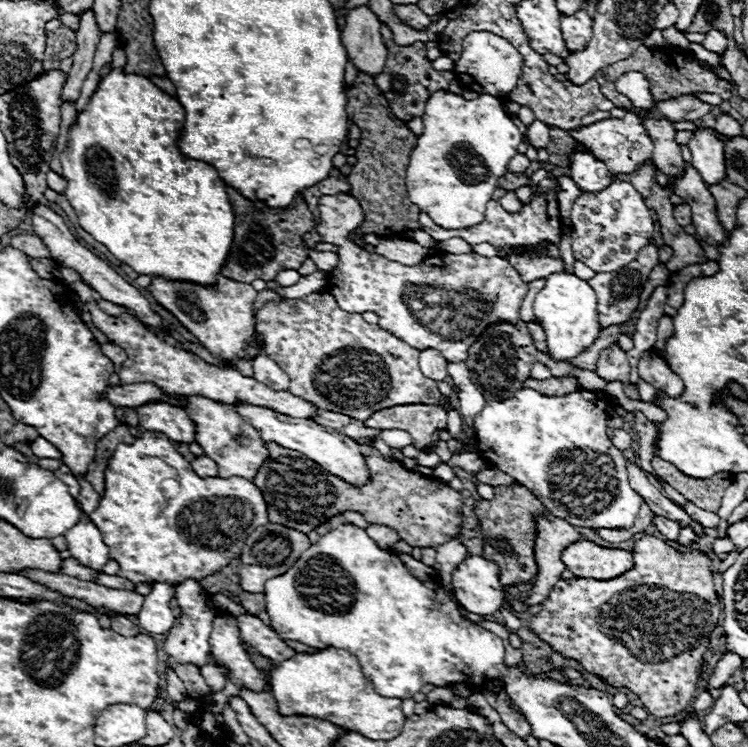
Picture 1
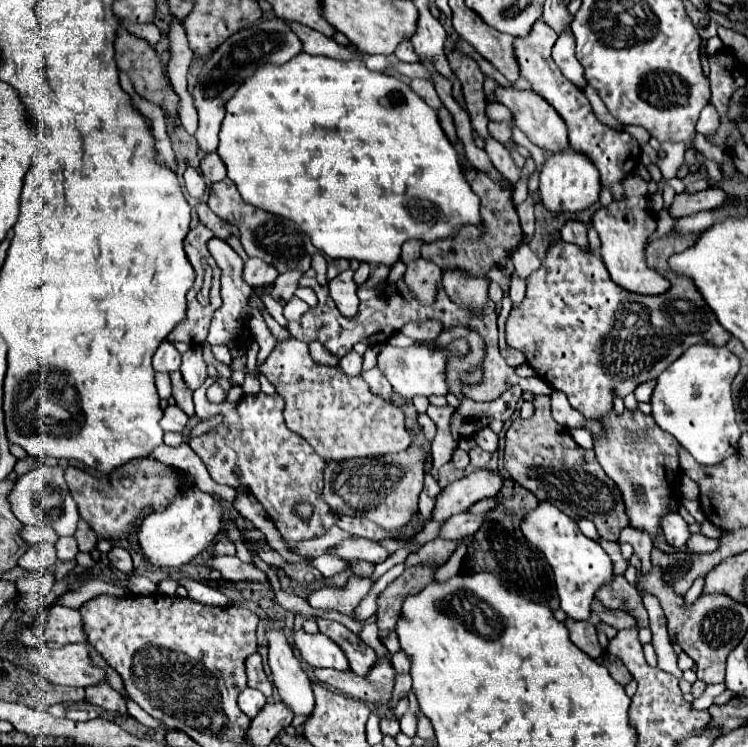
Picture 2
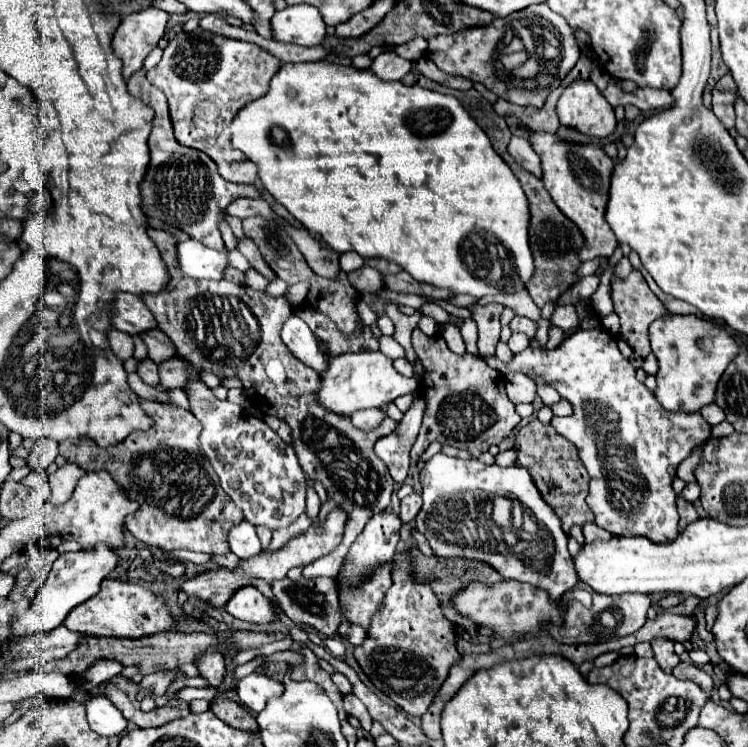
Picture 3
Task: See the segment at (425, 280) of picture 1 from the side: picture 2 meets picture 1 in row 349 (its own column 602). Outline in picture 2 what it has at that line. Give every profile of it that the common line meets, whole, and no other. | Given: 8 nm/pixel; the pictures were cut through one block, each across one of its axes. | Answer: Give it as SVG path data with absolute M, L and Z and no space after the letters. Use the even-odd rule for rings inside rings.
M626 408L622 414L610 410L610 414L606 418L598 418L598 422L604 426L604 434L592 436L596 460L606 476L614 480L626 502L626 516L630 518L628 526L650 534L650 538L656 538L662 532L662 516L672 512L670 504L676 500L676 480L672 478L680 476L680 442L656 426L650 414L640 410Z

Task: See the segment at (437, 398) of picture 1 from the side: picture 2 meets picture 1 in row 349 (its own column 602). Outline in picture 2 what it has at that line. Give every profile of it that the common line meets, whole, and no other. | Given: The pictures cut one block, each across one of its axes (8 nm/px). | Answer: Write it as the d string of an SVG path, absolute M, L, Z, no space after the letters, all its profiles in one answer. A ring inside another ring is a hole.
M558 242L546 251L542 266L526 278L526 296L510 312L506 322L506 340L520 350L534 372L544 378L554 390L568 396L570 404L586 418L600 418L612 410L612 396L626 396L646 380L656 380L658 374L694 344L724 346L730 334L718 326L714 312L708 308L700 292L688 278L678 278L670 270L670 288L658 296L634 294L612 282L600 256L582 250L580 246Z

